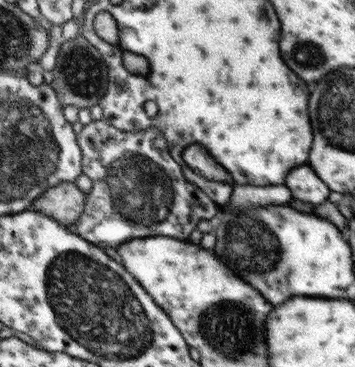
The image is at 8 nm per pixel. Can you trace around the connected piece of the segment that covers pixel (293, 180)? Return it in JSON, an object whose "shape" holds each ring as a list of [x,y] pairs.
{"shape":[[[298,166],[286,176],[286,188],[290,190],[292,198],[308,202],[308,204],[322,204],[330,196],[330,190],[322,180],[318,180],[314,170],[308,166]]]}

